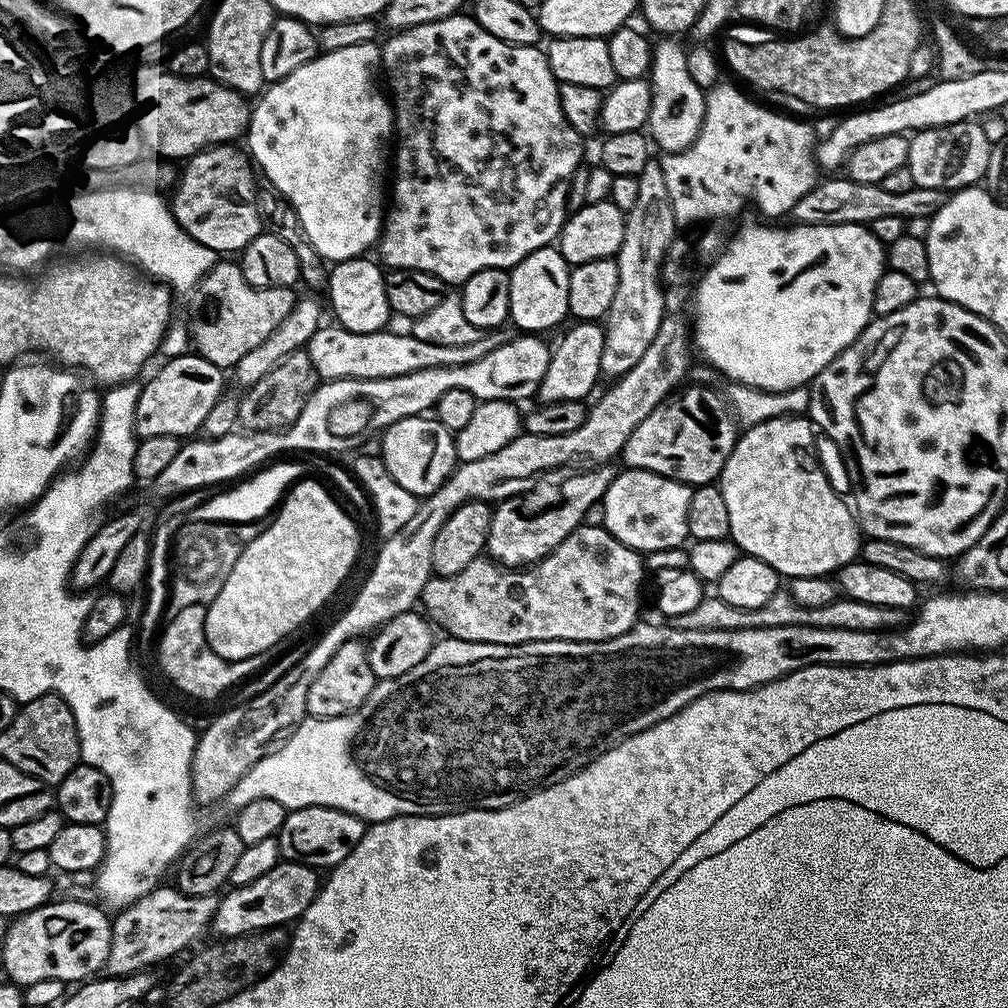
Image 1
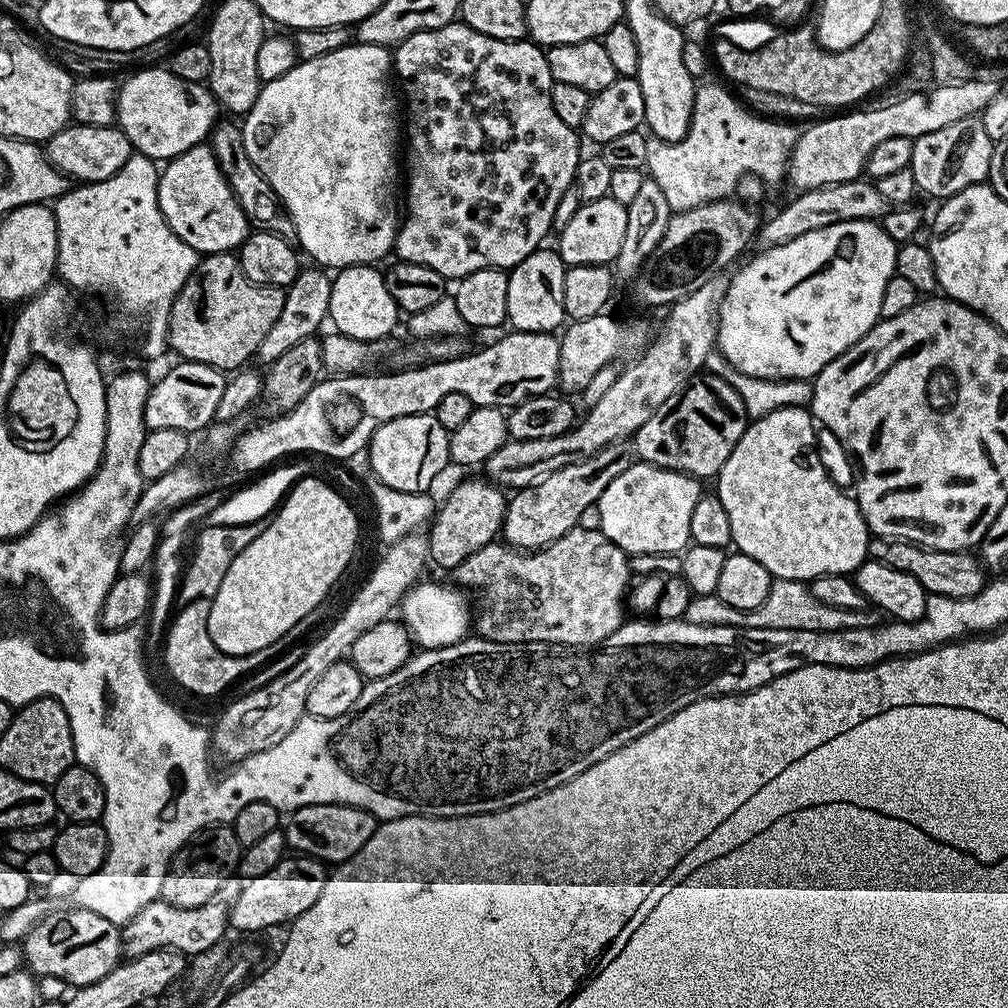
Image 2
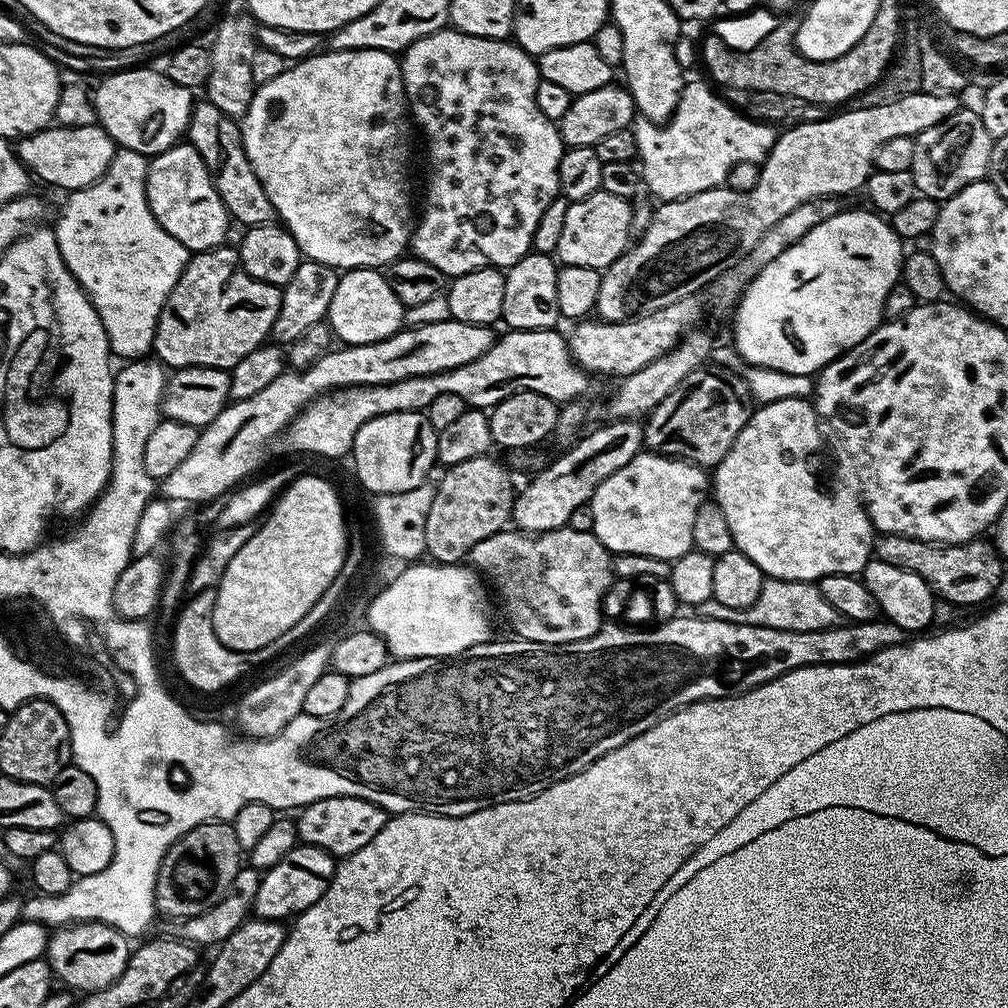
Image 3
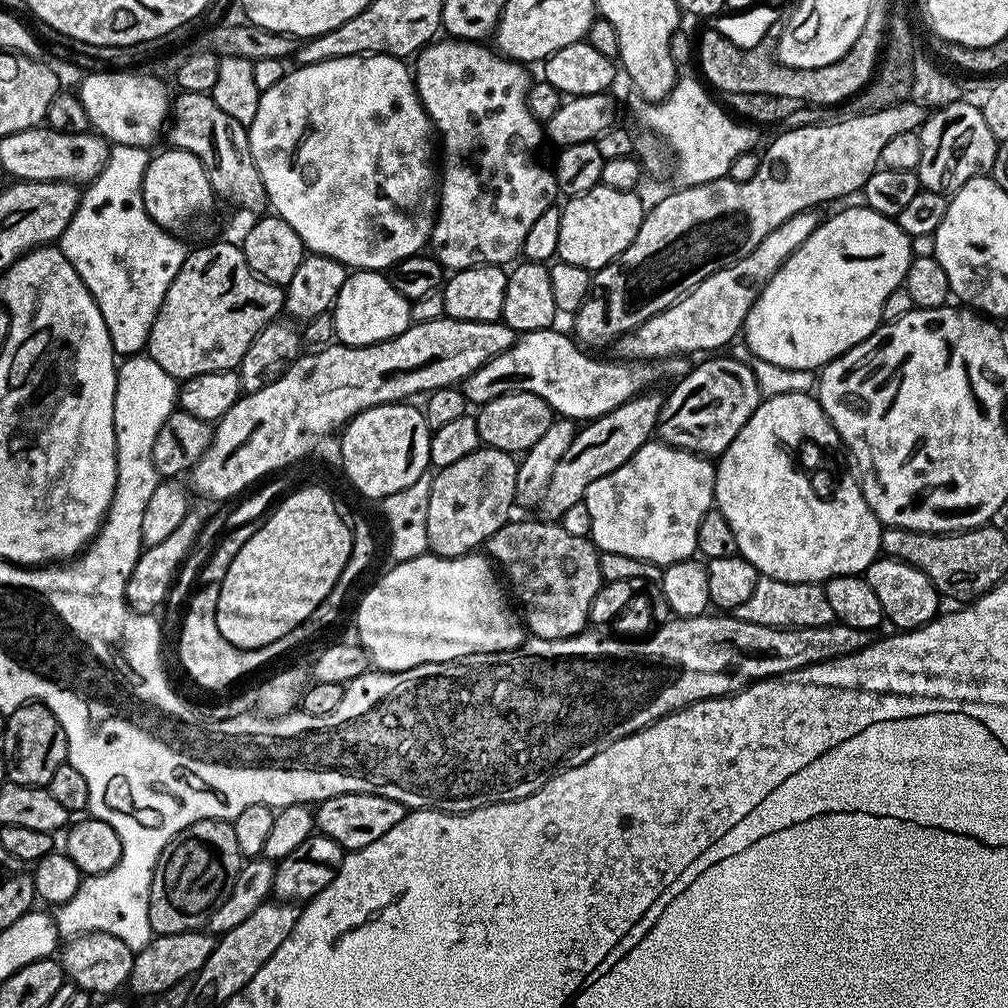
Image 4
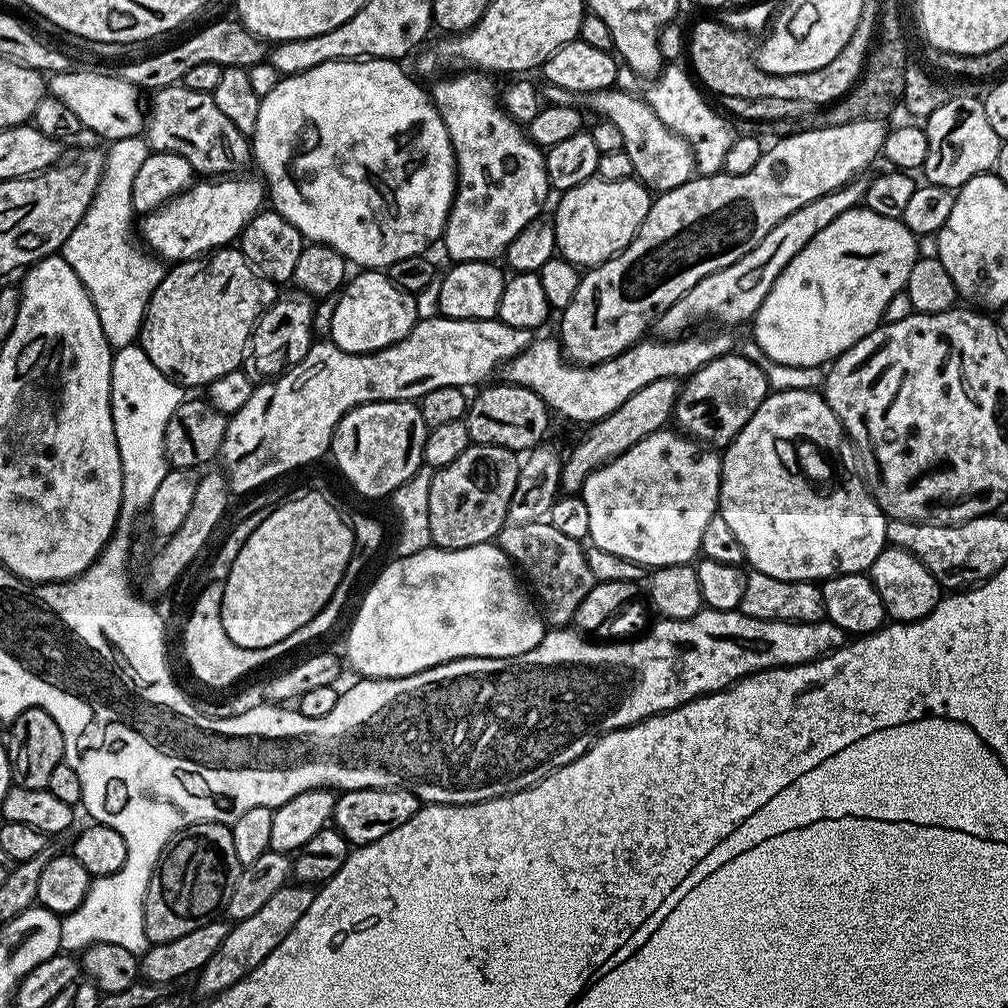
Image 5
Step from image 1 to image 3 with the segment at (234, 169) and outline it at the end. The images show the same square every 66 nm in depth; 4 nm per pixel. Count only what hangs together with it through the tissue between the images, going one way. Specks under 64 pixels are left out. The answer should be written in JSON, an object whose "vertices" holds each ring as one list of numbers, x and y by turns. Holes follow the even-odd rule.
{"vertices":[[181,142,170,150,151,157,148,166,147,186,148,205,154,218,160,223,162,230,166,230,166,234,178,238,178,242,182,242,182,246,186,246,189,253,195,254,211,248,218,248,227,241,224,239,228,236,228,224,230,225,228,210,214,186,202,154,198,154,198,150,193,144]]}

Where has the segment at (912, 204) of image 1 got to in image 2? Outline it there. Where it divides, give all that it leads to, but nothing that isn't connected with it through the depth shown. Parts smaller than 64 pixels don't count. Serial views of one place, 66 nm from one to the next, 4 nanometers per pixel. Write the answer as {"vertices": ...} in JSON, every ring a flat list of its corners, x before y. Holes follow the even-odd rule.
{"vertices":[[861,178,850,182,834,182,821,188,805,188,795,193,796,197,781,212,776,212,768,221,758,228,758,240,764,248,773,248,779,244,790,242,794,238,802,238,802,234,810,234,810,230,822,230,822,226,834,226,838,222,851,220,874,220,883,218,890,206,878,194,875,183,871,179]]}

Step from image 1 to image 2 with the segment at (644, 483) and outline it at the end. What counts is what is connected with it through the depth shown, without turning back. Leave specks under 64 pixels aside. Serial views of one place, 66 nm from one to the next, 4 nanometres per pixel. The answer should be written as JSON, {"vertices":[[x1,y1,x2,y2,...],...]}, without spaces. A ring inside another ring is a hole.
{"vertices":[[634,462,606,490,602,490,598,506,600,531,623,552,642,554,683,553,689,547,690,513,702,495,701,481,684,472,659,468,653,464]]}

